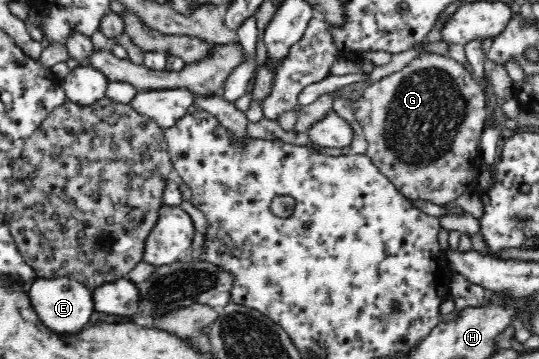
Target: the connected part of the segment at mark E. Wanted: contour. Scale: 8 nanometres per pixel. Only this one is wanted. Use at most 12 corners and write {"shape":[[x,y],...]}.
{"shape":[[37,278],[28,294],[52,331],[82,331],[95,312],[78,280]]}

